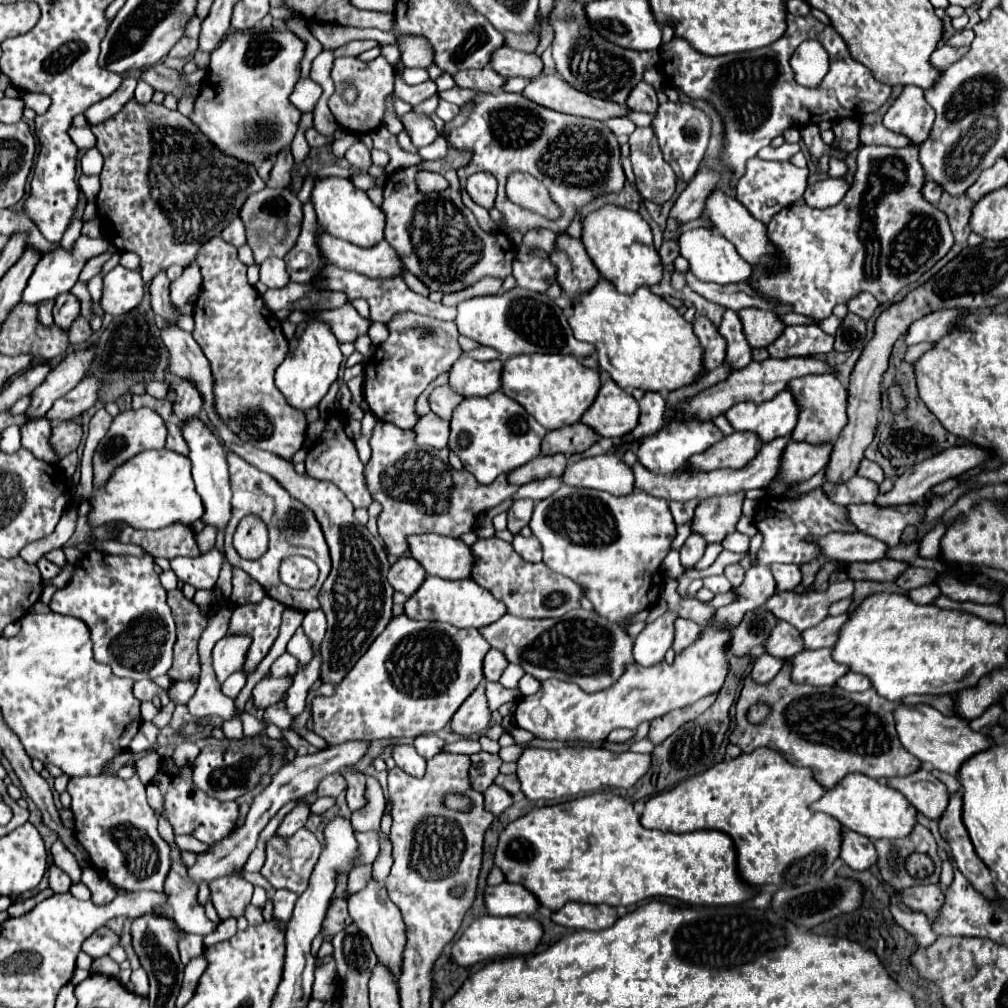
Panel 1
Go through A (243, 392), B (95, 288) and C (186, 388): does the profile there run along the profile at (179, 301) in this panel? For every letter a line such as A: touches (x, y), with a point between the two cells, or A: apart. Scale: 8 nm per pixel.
A: touches (200, 274)
B: apart
C: apart

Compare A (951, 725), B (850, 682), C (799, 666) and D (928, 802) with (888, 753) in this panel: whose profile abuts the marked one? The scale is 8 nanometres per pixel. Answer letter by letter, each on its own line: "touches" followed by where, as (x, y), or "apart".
A: touches (897, 732)
B: touches (851, 691)
C: touches (805, 683)
D: touches (906, 775)

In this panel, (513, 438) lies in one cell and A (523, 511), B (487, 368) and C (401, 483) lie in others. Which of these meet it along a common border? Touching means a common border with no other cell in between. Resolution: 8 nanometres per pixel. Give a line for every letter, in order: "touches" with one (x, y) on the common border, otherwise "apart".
A: apart
B: touches (481, 396)
C: touches (479, 480)

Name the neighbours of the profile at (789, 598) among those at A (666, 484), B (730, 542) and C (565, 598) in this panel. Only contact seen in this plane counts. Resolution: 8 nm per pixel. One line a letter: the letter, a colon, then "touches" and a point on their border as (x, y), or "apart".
A: apart
B: apart
C: apart

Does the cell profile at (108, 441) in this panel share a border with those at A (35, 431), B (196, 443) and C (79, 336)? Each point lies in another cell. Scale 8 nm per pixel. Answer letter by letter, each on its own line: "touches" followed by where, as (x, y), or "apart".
A: apart
B: apart
C: apart

